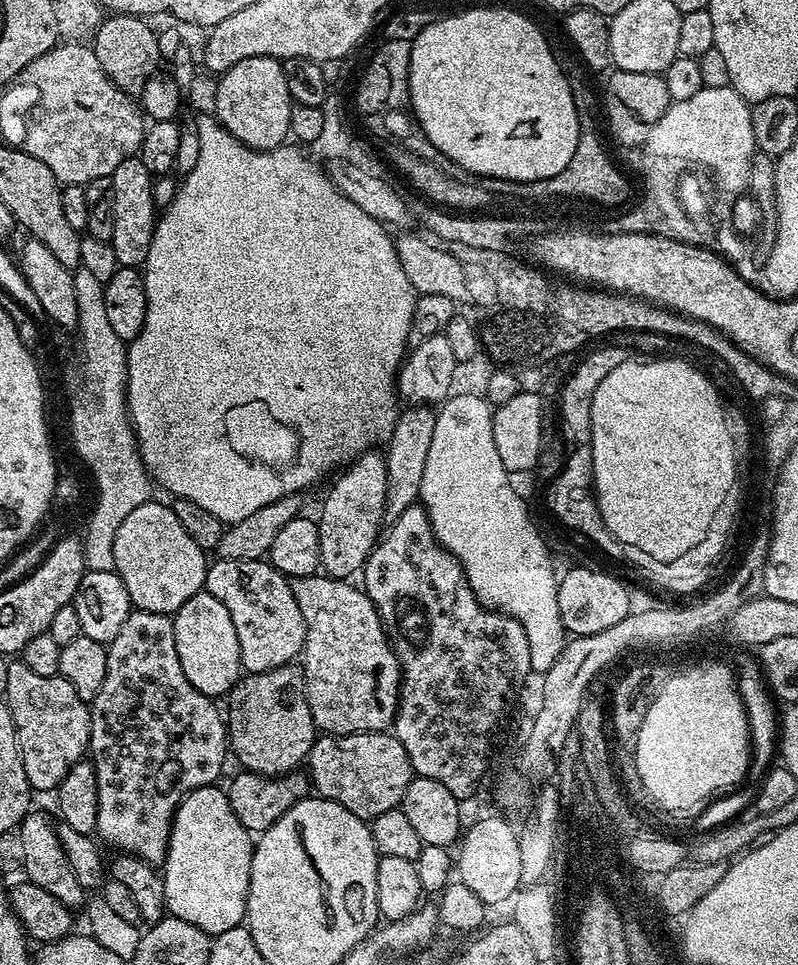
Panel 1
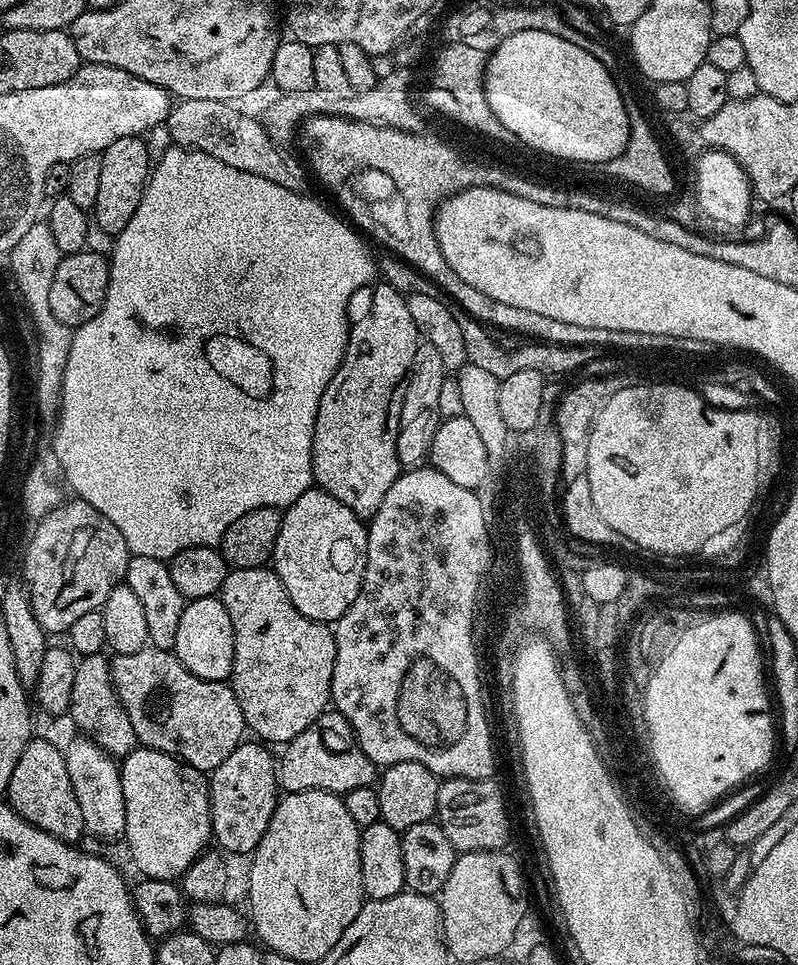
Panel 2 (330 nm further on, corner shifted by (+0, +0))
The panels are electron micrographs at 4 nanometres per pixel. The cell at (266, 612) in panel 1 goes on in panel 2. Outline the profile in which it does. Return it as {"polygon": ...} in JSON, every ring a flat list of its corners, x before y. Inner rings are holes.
{"polygon":[[268,566,262,568,231,569,218,595,220,601,226,606,226,614,230,614,230,626,234,626,234,662,232,663,230,683,234,694,238,698,238,706,242,706,242,718,244,719,247,731,251,735,253,732,256,735,253,737,259,738,269,745,277,744,277,746,283,746,289,744,294,738,298,738,298,734,302,734,302,730,310,727,329,707,332,695,332,679,334,678,334,662,336,661,336,633,329,625,321,624,318,620,306,618,306,614,302,614,294,606,294,602,290,602,290,598,286,594,286,590,282,586,278,574,273,572,271,567]]}

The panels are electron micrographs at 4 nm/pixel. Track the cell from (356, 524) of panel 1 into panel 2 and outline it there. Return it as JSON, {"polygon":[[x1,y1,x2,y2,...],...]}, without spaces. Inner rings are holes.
{"polygon":[[379,284,371,289,372,305,369,306,368,313,357,324,355,321,349,327,348,345,342,362,334,378,330,378,330,386,322,390,322,402,318,402,312,443,312,479,315,487,338,498,342,506,350,506,350,510,354,510,354,514,361,518,373,516,378,506,382,506,386,490,394,486,401,474,396,443,402,398,406,394,408,376,414,366,416,348,422,342,420,332,414,326,414,318,410,318,410,306,405,293,400,293,388,284]]}

